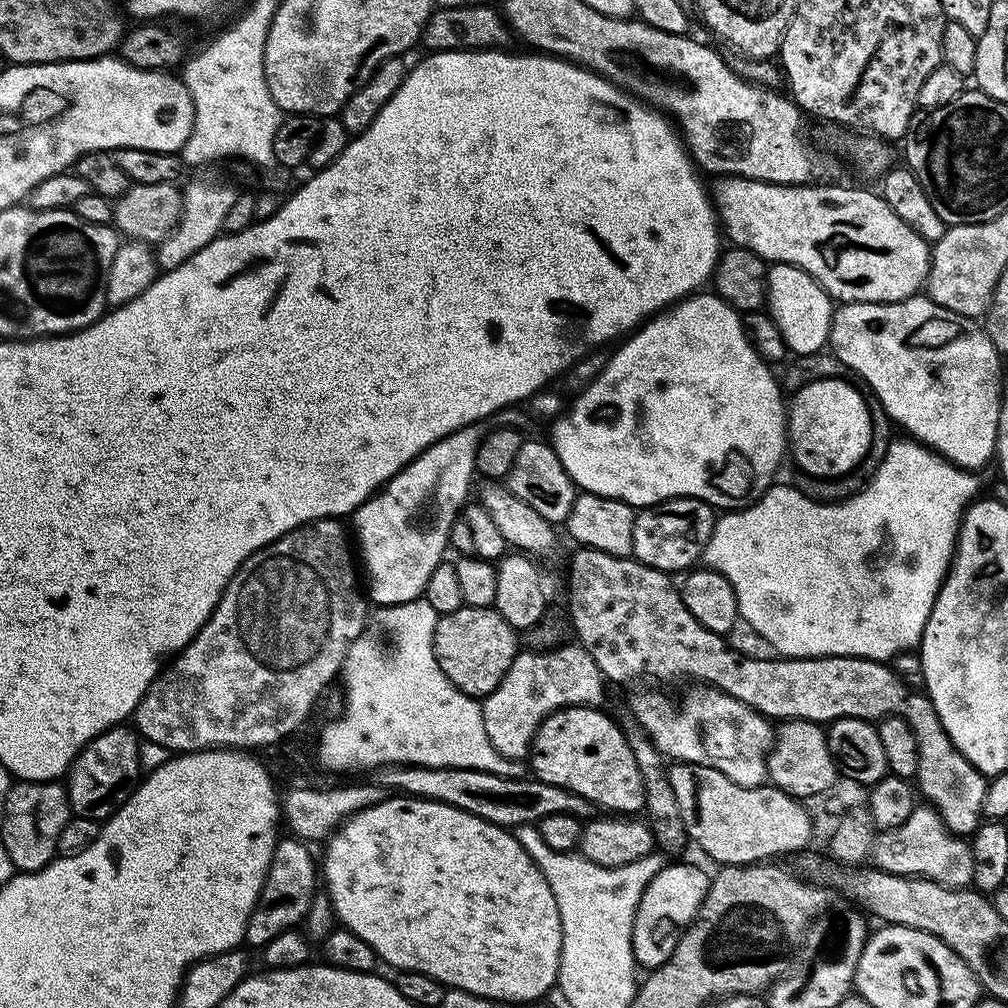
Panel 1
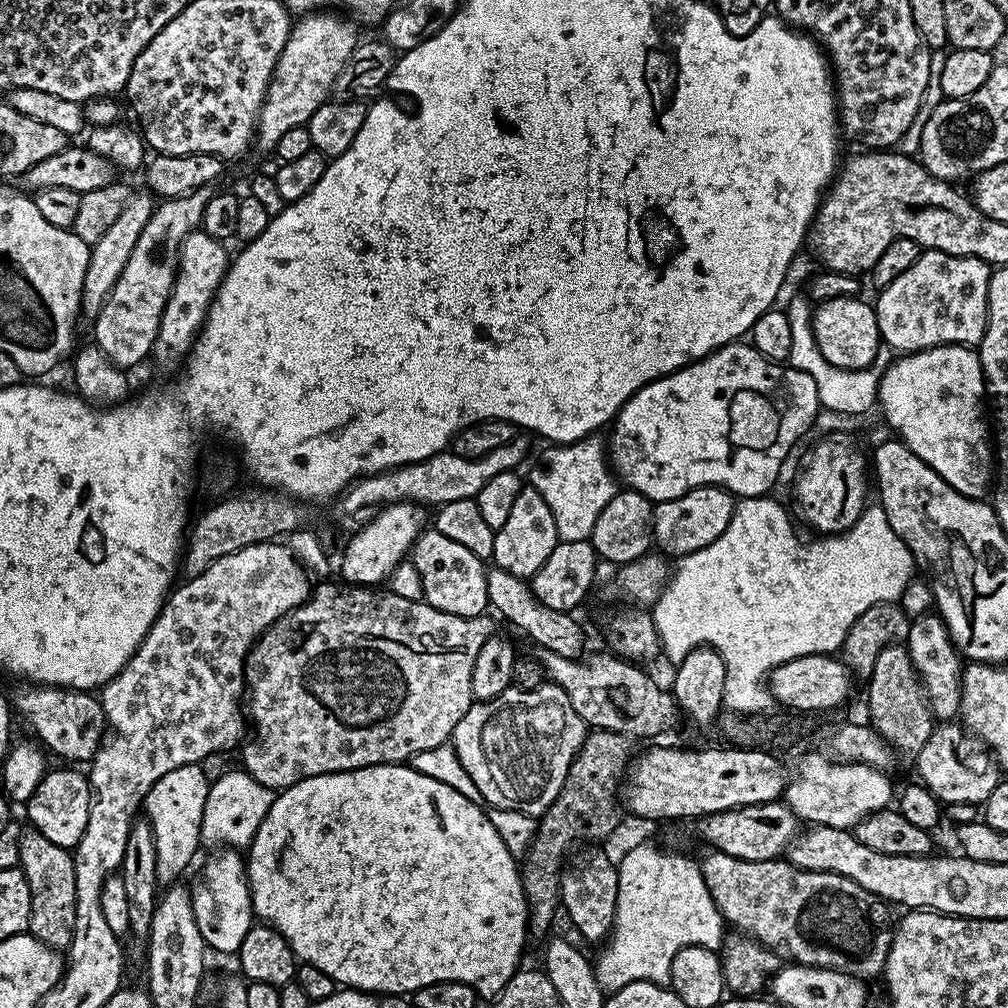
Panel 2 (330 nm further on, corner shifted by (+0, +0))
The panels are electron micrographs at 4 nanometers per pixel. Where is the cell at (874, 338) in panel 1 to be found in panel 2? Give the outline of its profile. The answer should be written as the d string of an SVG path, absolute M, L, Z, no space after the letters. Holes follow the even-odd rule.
M943 344L927 348L921 352L909 352L896 358L896 361L887 369L883 369L880 378L880 394L878 397L879 411L884 411L884 420L893 428L895 435L899 437L905 446L922 462L929 464L942 479L954 490L958 490L964 496L969 496L972 500L979 500L987 497L990 492L990 485L994 480L994 448L990 443L990 424L986 419L986 393L984 391L984 375L982 374L982 362L980 361L979 351L975 347L966 344Z

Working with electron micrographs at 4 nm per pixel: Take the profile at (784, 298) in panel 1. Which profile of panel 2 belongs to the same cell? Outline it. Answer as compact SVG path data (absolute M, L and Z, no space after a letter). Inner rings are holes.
M859 295L839 296L819 301L812 313L812 329L818 342L818 350L822 350L822 358L830 362L830 366L838 366L846 370L870 368L877 363L876 355L882 349L878 318L875 307Z

